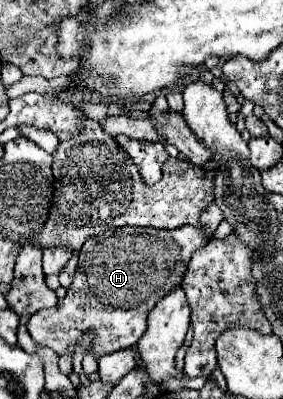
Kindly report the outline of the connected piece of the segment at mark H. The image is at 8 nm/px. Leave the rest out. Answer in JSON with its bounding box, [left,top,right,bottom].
[27,202,223,358]

